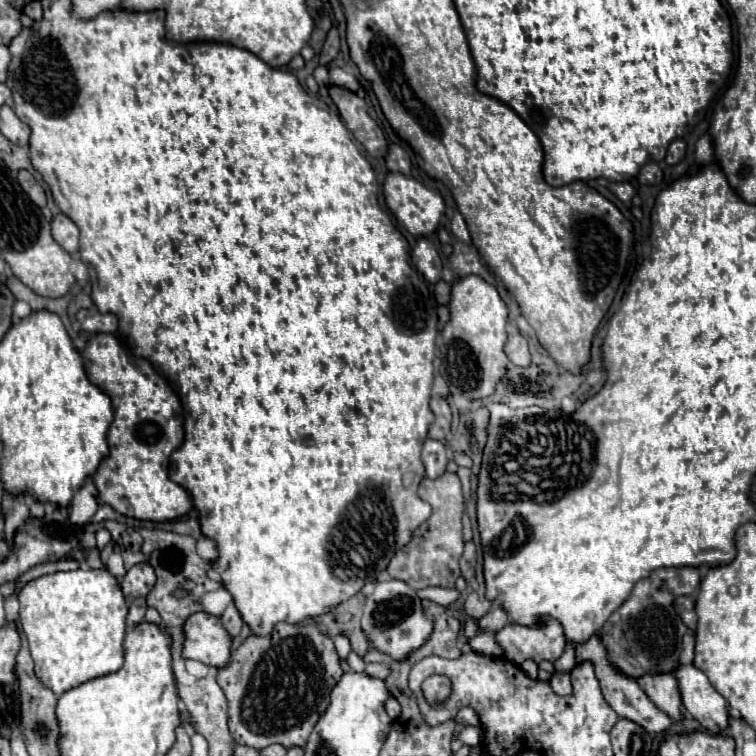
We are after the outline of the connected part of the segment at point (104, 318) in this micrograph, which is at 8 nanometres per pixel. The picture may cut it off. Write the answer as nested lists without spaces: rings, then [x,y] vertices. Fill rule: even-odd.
[[[96,308],[80,310],[76,316],[86,332],[116,332],[118,318],[114,314],[102,314]]]

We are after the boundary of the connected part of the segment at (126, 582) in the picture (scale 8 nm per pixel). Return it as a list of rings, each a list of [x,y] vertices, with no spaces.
[[[136,564],[126,572],[126,576],[122,580],[122,590],[124,590],[126,598],[138,598],[138,596],[146,596],[154,584],[156,584],[156,574],[154,574],[152,566]]]

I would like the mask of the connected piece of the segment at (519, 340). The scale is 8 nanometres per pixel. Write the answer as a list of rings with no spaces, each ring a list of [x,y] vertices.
[[[512,330],[512,332],[508,334],[504,352],[506,352],[506,356],[508,356],[516,366],[528,366],[528,364],[530,364],[528,342],[526,342],[526,338],[524,338],[518,330]]]

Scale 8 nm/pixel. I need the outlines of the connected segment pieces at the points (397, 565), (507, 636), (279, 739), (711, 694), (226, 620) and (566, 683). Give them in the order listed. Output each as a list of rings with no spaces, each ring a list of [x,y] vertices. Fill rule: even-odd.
[[[444,472],[444,476],[434,480],[424,478],[420,482],[418,494],[424,502],[432,506],[432,516],[412,532],[412,540],[392,556],[386,570],[392,578],[400,578],[408,582],[408,586],[412,586],[414,590],[422,590],[428,586],[454,588],[456,578],[460,574],[458,562],[464,550],[464,540],[462,540],[464,498],[462,498],[460,480],[456,474],[450,472]]]
[[[542,616],[540,626],[522,626],[516,622],[506,624],[496,632],[496,642],[504,650],[504,656],[520,666],[524,660],[558,660],[566,646],[562,624],[552,616]]]
[[[280,622],[272,634],[250,634],[234,652],[228,668],[218,670],[218,684],[228,700],[228,726],[242,746],[262,750],[270,744],[304,746],[316,720],[330,702],[330,690],[342,674],[334,642],[314,622]]]
[[[678,664],[672,672],[678,682],[682,706],[692,714],[706,730],[718,734],[728,726],[726,700],[708,682],[706,674],[694,664]]]
[[[230,602],[228,608],[224,610],[224,614],[222,614],[222,624],[224,624],[224,628],[228,630],[228,634],[232,634],[232,638],[236,638],[236,636],[240,634],[242,626],[244,626],[244,620],[242,620],[240,612],[236,610],[234,602]]]
[[[556,672],[556,674],[550,678],[550,686],[552,686],[554,694],[558,694],[558,696],[568,696],[568,694],[572,694],[570,674],[558,674],[558,672]]]

